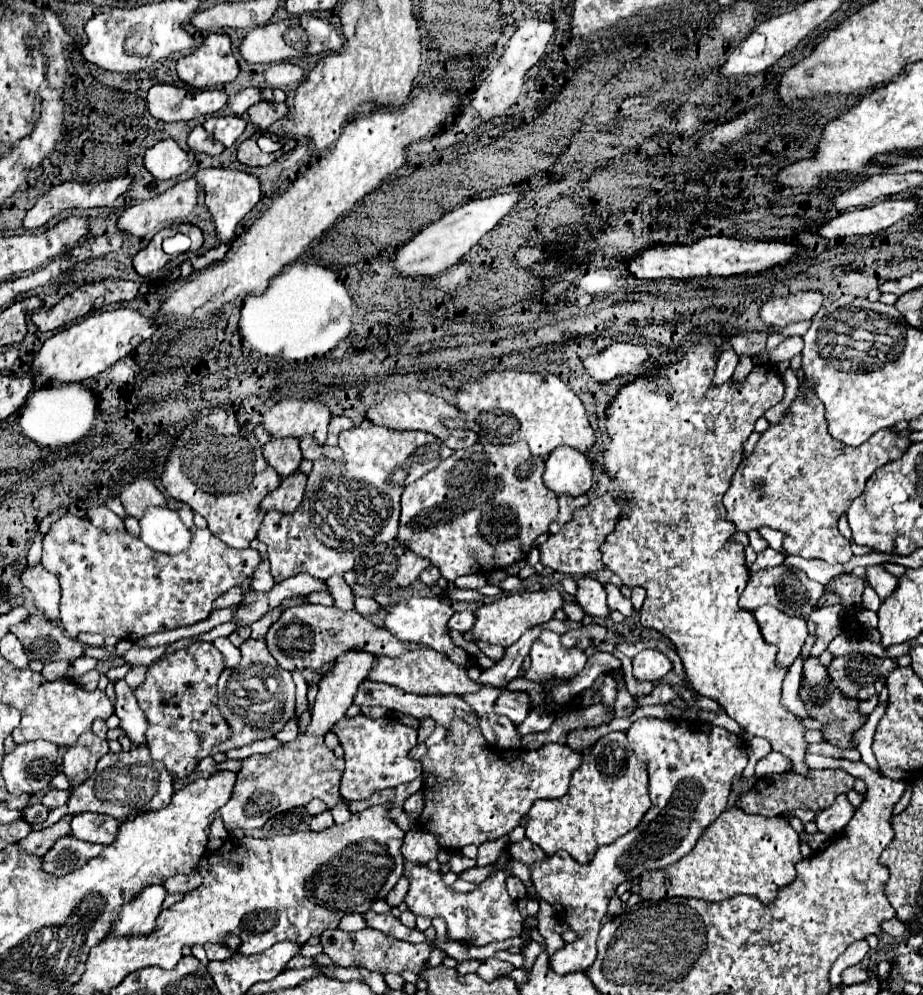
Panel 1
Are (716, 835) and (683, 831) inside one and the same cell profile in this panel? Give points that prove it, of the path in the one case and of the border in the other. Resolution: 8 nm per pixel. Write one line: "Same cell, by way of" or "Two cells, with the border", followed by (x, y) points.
Two cells, with the border (682, 859), (683, 856), (686, 856), (693, 850), (703, 832), (708, 827), (711, 827), (715, 820), (718, 820), (719, 816), (726, 810)

